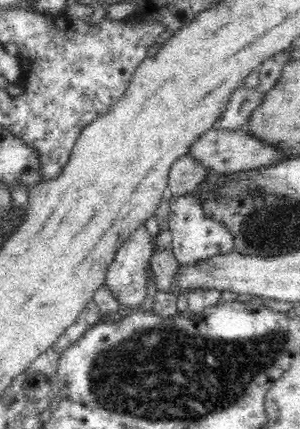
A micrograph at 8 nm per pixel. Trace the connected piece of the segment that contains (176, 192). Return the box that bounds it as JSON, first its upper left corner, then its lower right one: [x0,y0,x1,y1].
[166,154,206,197]

